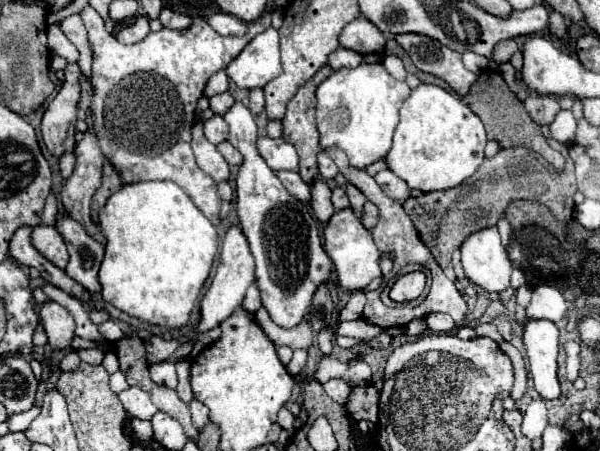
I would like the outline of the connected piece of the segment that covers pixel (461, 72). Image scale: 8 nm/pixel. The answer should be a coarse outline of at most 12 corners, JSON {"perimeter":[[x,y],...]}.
{"perimeter":[[417,33],[395,39],[417,69],[465,95],[477,75],[461,53]]}

